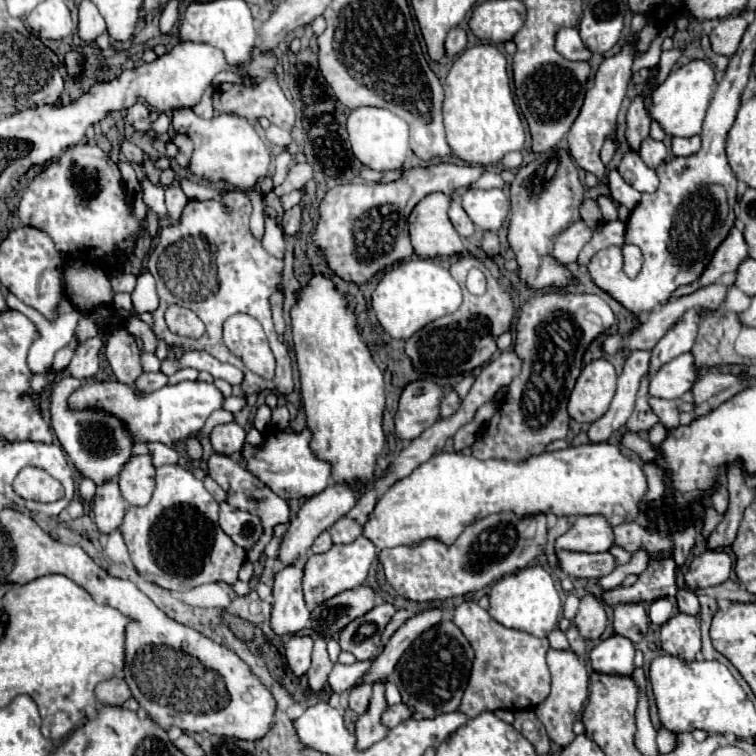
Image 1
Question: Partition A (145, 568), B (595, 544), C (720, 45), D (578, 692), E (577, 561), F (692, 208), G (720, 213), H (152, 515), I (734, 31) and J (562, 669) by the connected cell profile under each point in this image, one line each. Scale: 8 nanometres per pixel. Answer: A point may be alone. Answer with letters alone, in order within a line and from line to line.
A H
B
C I
D J
E
F G

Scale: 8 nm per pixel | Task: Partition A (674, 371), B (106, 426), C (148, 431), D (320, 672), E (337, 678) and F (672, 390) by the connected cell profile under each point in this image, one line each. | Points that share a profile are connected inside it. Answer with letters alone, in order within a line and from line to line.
A F
B
C
D
E

